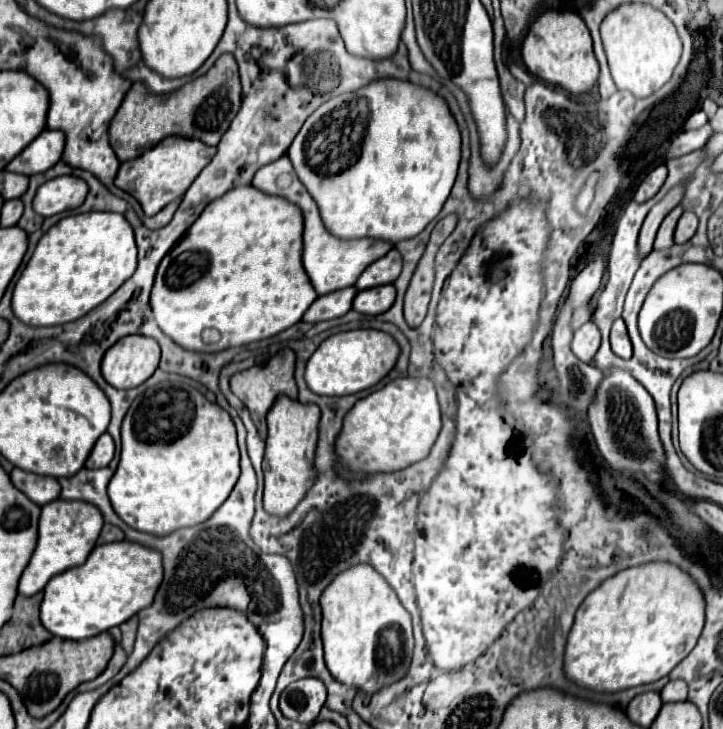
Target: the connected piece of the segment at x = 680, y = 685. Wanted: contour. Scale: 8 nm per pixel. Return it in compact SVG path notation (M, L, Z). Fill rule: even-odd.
M669 680L667 686L661 690L663 702L683 702L687 700L687 686L681 680Z

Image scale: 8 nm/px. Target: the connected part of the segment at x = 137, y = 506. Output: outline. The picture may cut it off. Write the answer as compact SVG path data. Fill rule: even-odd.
M163 382L159 386L149 388L145 394L137 396L129 408L129 412L125 414L123 426L121 426L121 460L119 466L109 482L109 500L113 510L119 514L119 518L129 524L131 528L139 530L139 532L147 532L147 534L155 534L155 536L165 536L171 534L173 530L179 528L187 528L187 526L195 526L205 522L207 518L213 516L213 512L227 500L227 496L231 494L237 478L239 478L239 448L237 448L237 432L235 432L235 424L229 416L229 412L225 412L221 406L217 406L215 402L209 402L197 388L185 384L185 382Z

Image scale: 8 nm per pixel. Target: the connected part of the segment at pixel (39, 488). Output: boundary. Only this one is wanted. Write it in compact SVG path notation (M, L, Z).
M13 468L11 482L39 506L45 506L51 500L59 498L59 482L55 478L41 478L35 474L25 474L25 470L21 472Z

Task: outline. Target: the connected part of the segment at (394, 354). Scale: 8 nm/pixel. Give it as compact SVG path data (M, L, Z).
M349 330L329 336L319 344L313 356L307 362L305 380L307 386L321 396L347 396L361 392L365 388L375 386L381 378L385 378L397 358L399 358L399 344L395 338L381 330Z

